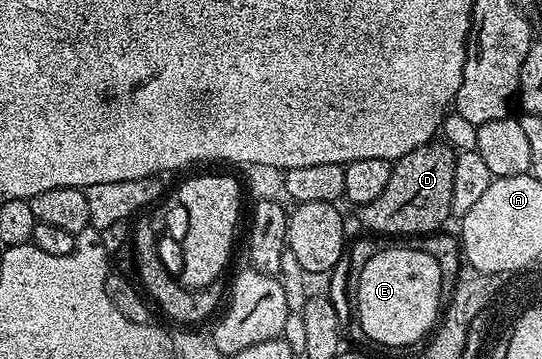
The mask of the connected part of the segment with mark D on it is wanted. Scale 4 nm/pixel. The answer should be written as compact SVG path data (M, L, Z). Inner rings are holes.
M439 143L417 146L417 150L409 150L409 154L392 163L384 192L358 209L359 220L368 233L410 238L440 231L446 225L443 223L451 216L453 166L457 152L450 143Z

